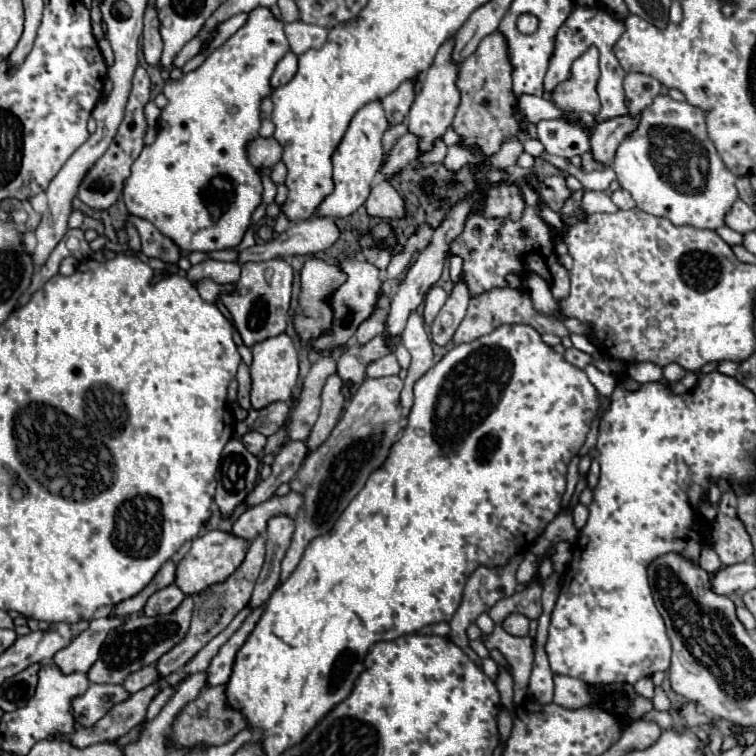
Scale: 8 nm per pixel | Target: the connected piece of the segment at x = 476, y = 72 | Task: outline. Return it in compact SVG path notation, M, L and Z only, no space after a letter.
M492 32L478 44L476 52L460 64L458 88L462 92L462 102L454 116L454 130L464 138L462 144L478 144L484 154L494 154L502 146L504 138L510 138L520 128L520 114L516 96L512 92L512 64L510 52L506 52L506 36L502 32Z

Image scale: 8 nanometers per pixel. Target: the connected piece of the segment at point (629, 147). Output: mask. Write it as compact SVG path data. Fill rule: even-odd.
M668 94L656 96L654 104L650 104L642 116L638 128L618 146L616 158L612 162L614 172L618 174L618 182L624 190L628 190L636 202L636 206L652 216L668 218L676 226L692 226L692 228L708 228L716 230L724 226L724 216L730 212L738 192L734 188L736 176L724 166L712 140L706 134L706 116L700 108L690 106L688 102L676 102Z

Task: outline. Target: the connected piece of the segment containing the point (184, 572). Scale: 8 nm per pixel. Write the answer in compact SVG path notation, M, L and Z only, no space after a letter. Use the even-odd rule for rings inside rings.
M210 530L204 536L198 536L192 540L190 552L176 564L176 580L174 584L184 592L184 594L196 594L208 588L210 584L226 580L244 560L248 542L232 536L230 532L220 532L220 530Z

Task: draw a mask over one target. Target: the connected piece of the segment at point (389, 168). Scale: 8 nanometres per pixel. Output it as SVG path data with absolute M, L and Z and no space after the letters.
M410 132L404 134L396 142L396 146L392 148L392 152L386 156L384 166L382 166L382 172L386 176L392 176L392 174L400 172L402 168L406 168L418 156L418 152L420 152L420 148L418 148L418 136L414 136Z

